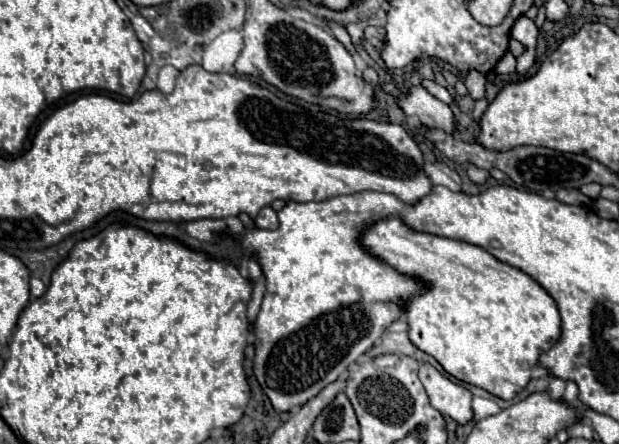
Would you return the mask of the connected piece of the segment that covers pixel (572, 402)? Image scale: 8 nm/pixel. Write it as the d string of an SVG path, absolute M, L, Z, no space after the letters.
M570 381L568 385L566 385L566 391L564 391L564 397L562 397L562 401L566 401L570 407L574 407L575 409L583 407L581 402L578 399L578 387L576 387L576 383L574 381Z

